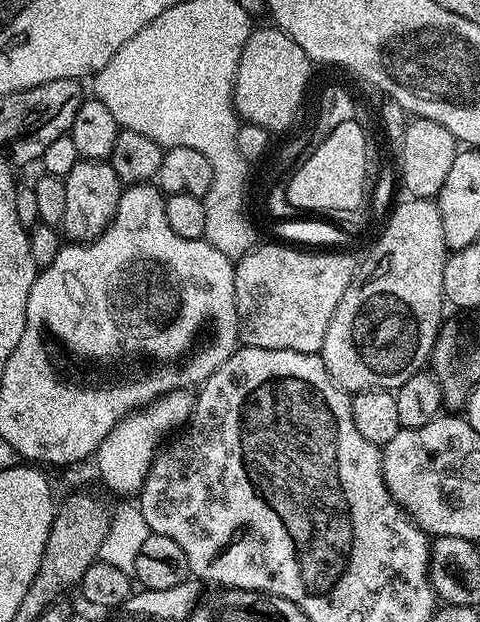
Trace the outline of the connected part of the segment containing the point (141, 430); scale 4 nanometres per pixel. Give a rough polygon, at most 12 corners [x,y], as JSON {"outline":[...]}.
{"outline":[[173,393],[124,416],[94,456],[105,485],[135,496],[167,431],[192,418]]}

